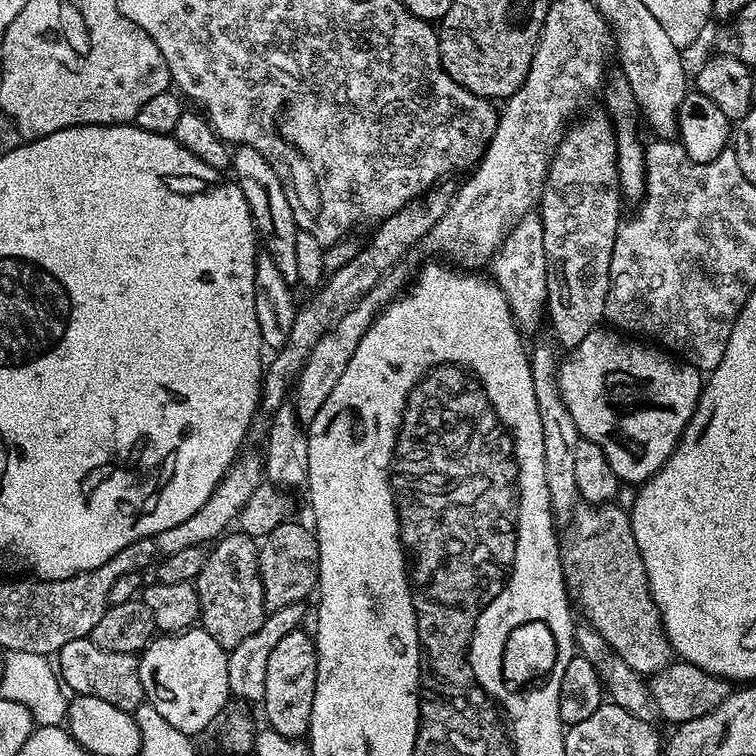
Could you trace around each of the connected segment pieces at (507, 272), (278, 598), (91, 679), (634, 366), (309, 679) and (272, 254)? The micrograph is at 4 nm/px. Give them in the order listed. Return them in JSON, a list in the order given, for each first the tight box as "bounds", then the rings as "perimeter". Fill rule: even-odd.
[{"bounds":[490,215,548,329],"perimeter":[[[539,215],[525,216],[500,241],[490,261],[491,279],[502,290],[506,302],[521,329],[536,328],[546,320],[548,307],[548,259],[544,245],[544,231]]]},{"bounds":[259,522,320,612],"perimeter":[[[285,522],[275,526],[259,541],[260,577],[262,578],[262,594],[264,607],[268,612],[282,610],[282,606],[290,606],[307,601],[307,596],[317,591],[320,578],[320,551],[315,531],[304,524]]]},{"bounds":[58,638,145,714],"perimeter":[[[85,638],[66,642],[66,646],[59,650],[58,659],[59,679],[69,693],[102,698],[112,706],[131,714],[135,713],[140,704],[145,703],[140,661],[133,653],[102,650],[91,638]]]},{"bounds":[559,326,702,486],"perimeter":[[[604,326],[597,328],[595,332],[586,334],[586,338],[582,338],[582,342],[576,348],[571,349],[565,356],[568,357],[565,360],[563,357],[559,361],[560,393],[566,402],[566,410],[570,410],[571,416],[574,417],[574,426],[578,426],[583,439],[594,442],[600,447],[602,454],[606,454],[606,462],[610,462],[610,470],[614,470],[617,480],[623,482],[625,485],[639,486],[643,484],[670,458],[670,454],[676,449],[676,444],[680,441],[681,434],[686,430],[686,426],[698,406],[698,398],[700,397],[702,387],[702,373],[700,369],[695,368],[693,364],[685,364],[683,360],[677,358],[675,355],[669,354],[667,351],[661,350],[651,343],[641,342],[636,338],[629,338],[619,331],[609,330]]]},{"bounds":[262,630,316,740],"perimeter":[[[304,630],[286,634],[274,650],[270,650],[270,662],[266,662],[266,690],[262,707],[267,727],[278,734],[295,740],[307,737],[308,727],[314,710],[314,690],[316,689],[316,641]]]},{"bounds":[230,146,301,285],"perimeter":[[[247,146],[237,147],[233,151],[230,172],[234,177],[234,183],[242,190],[246,198],[252,215],[252,223],[263,251],[274,262],[274,266],[278,266],[282,278],[286,278],[288,284],[299,285],[295,248],[301,230],[294,222],[294,210],[290,210],[286,190],[282,190],[282,178],[274,174],[274,166],[270,166],[270,162],[266,162],[266,158],[262,158],[262,154],[258,154],[256,148]]]}]

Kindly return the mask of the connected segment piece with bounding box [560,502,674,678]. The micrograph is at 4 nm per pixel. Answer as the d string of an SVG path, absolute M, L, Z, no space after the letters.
M612 502L603 506L580 506L570 521L570 527L572 532L563 533L560 542L560 561L571 595L578 608L580 603L580 608L584 611L583 619L602 634L609 649L621 656L626 666L630 666L641 676L648 678L662 671L666 665L673 663L674 651L648 585L646 566L634 538L631 515Z

